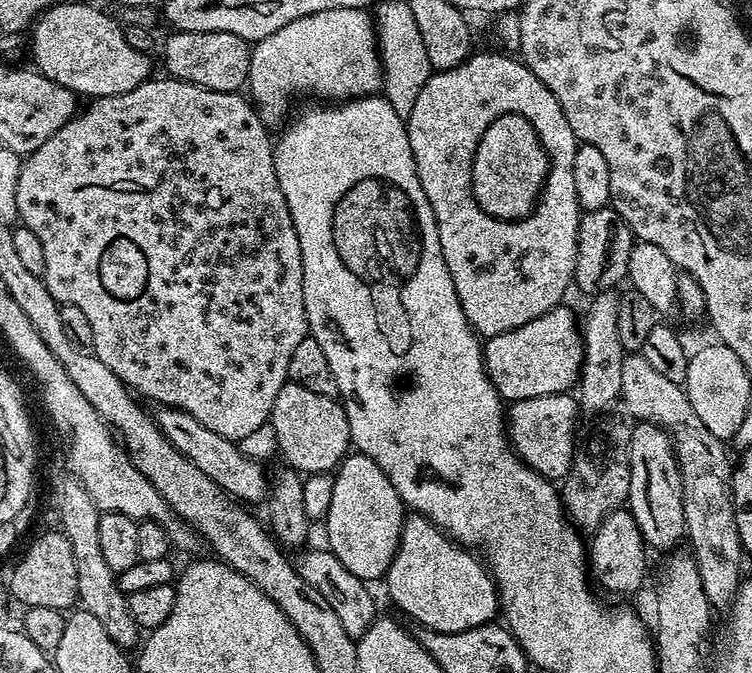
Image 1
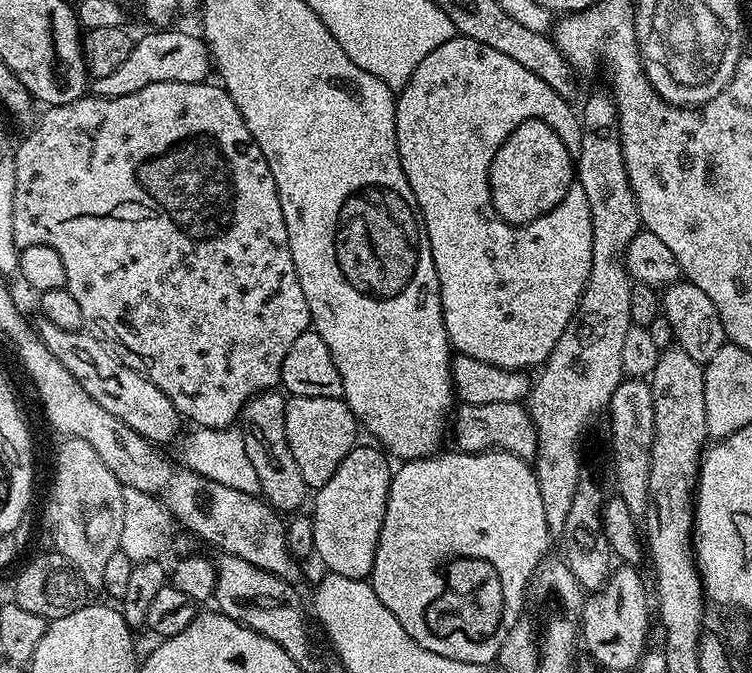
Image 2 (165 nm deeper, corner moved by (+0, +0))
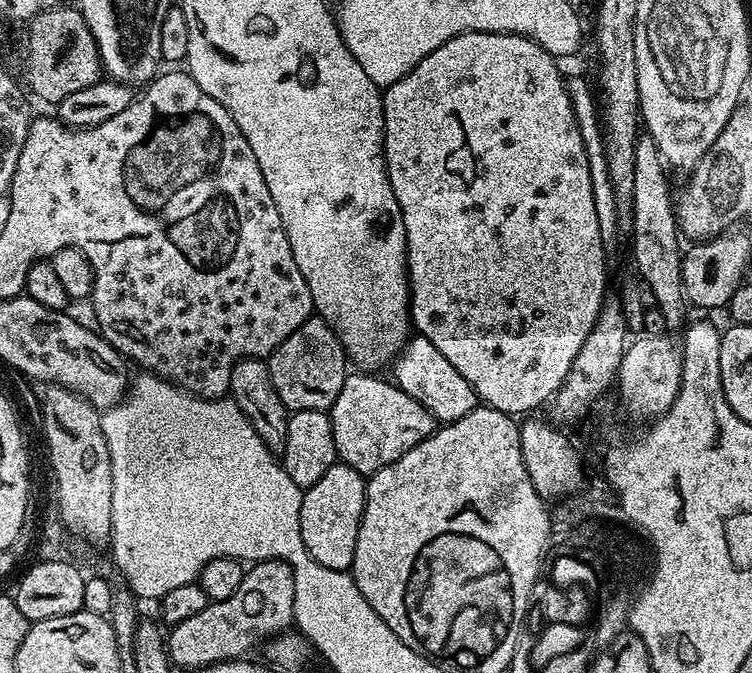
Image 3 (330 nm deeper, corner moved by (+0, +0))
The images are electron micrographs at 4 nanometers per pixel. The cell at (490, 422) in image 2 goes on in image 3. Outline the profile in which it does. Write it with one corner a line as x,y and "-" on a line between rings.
364,370
349,374
328,412
339,463
358,470
365,478
402,458
406,450
414,450
418,442
433,436
438,427
438,421
426,406
414,402
414,398
391,379
383,380
376,375
380,374
369,374

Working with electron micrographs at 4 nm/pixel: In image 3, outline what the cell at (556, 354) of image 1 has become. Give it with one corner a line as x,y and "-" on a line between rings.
413,335
391,361
391,368
390,376
395,384
406,394
410,394
414,402
426,406
426,410
430,410
441,425
452,424
478,406
476,392
470,386
470,382
466,382
466,378
462,378
462,374
454,370
453,364
435,348
430,338

